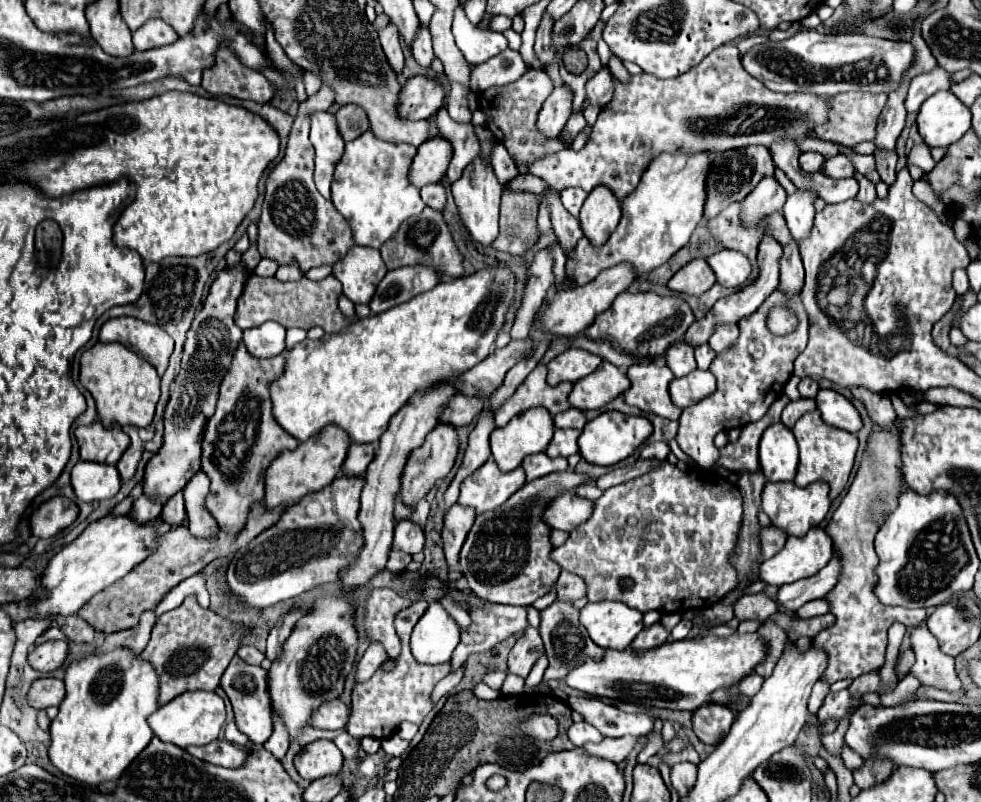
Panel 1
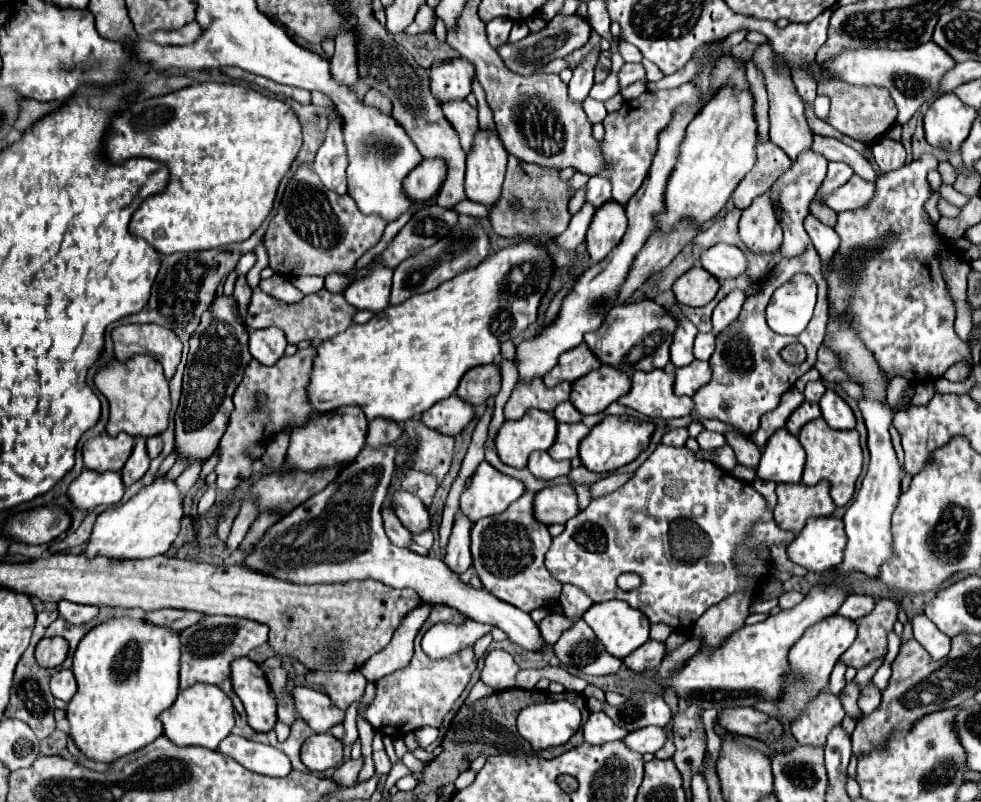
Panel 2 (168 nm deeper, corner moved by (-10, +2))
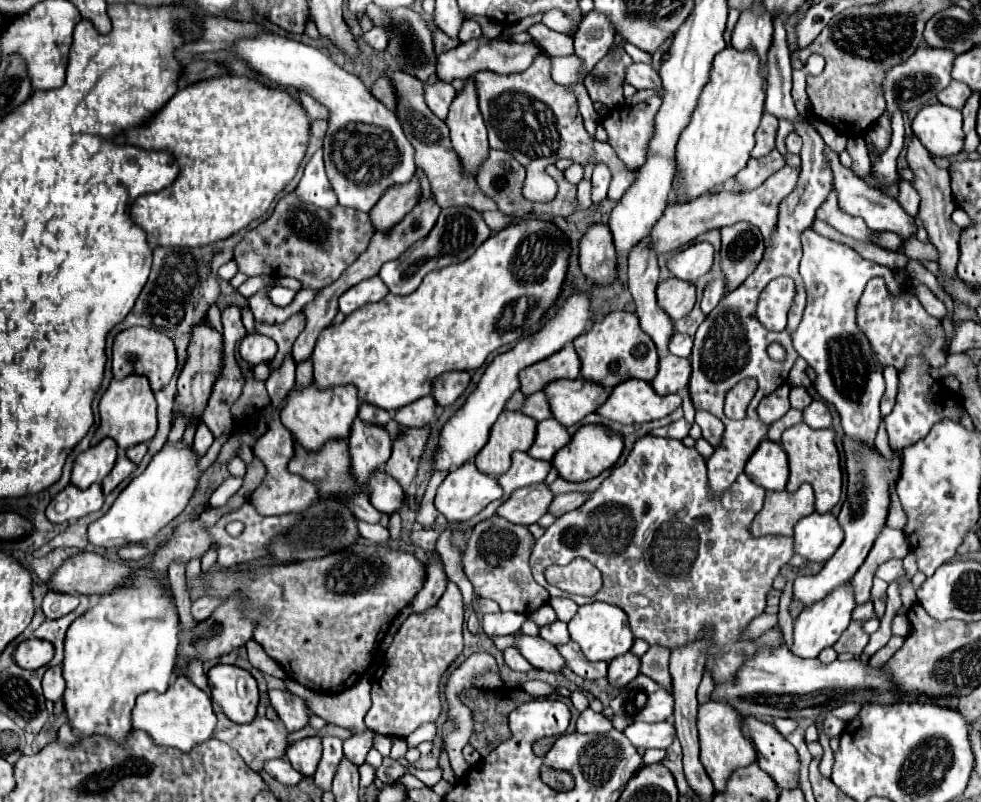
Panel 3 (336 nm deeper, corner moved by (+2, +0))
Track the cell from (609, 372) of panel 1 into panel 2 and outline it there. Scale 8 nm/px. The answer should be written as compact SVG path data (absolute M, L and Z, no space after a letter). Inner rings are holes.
M604 364L598 370L592 370L590 374L576 380L572 386L574 388L570 402L582 414L598 414L604 412L620 396L628 394L632 388L632 380L626 372Z

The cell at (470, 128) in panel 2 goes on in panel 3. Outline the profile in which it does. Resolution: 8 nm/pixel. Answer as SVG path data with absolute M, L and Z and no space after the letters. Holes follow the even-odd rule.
M436 80L430 84L424 84L424 100L428 104L428 108L440 118L444 120L448 114L448 106L452 104L452 98L456 96L456 90L452 88L452 84Z

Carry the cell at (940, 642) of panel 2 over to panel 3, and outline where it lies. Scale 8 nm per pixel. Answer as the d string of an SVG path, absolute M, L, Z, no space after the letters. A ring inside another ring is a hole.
M902 614L902 616L894 616L894 620L892 620L892 634L896 634L896 636L908 636L908 630L910 630L910 626L908 626L908 618Z

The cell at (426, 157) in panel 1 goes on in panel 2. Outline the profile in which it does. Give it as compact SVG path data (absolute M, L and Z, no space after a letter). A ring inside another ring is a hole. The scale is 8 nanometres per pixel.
M424 158L404 180L404 190L408 190L414 200L430 200L438 194L446 174L448 164L442 158Z

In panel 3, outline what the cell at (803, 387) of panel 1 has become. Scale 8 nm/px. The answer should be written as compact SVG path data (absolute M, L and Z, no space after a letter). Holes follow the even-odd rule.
M792 388L790 390L790 406L796 410L804 410L812 402L812 396L806 388Z

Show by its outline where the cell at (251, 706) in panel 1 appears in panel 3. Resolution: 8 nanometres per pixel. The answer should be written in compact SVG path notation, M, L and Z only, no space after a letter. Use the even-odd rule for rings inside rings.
M216 664L206 676L212 700L232 722L248 724L256 718L258 688L250 672L230 664Z

